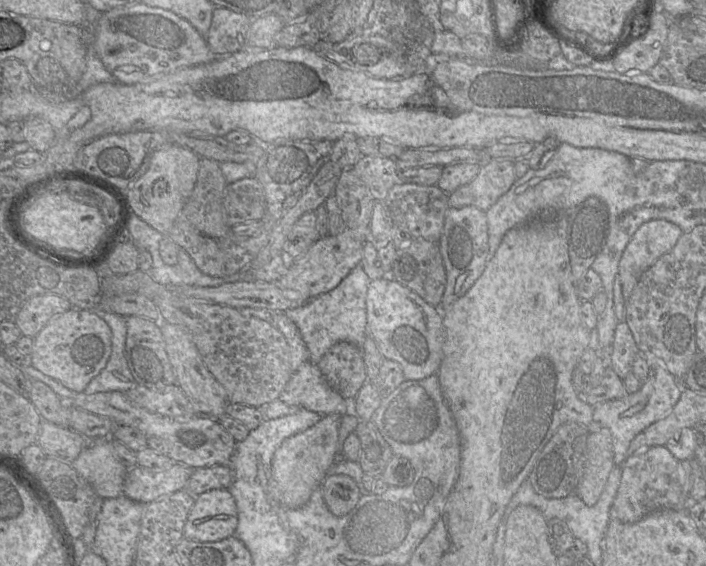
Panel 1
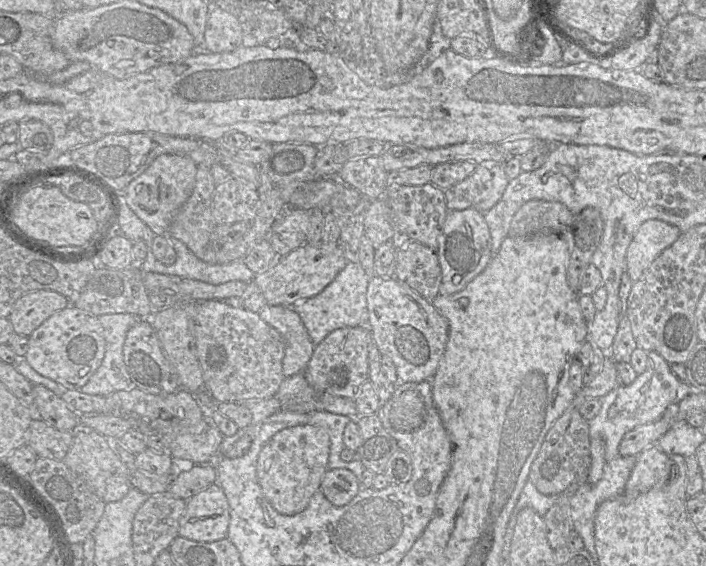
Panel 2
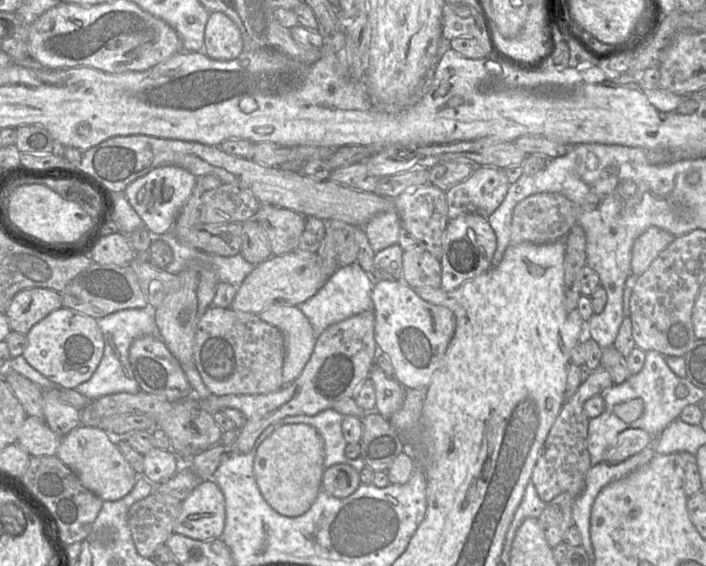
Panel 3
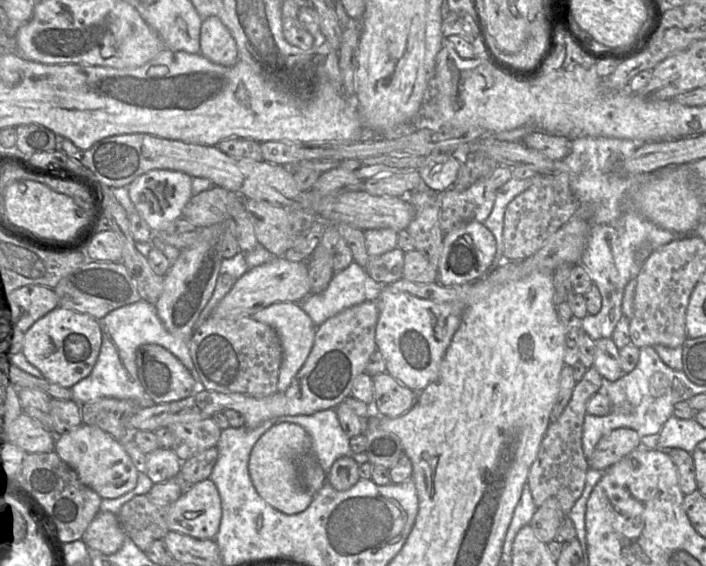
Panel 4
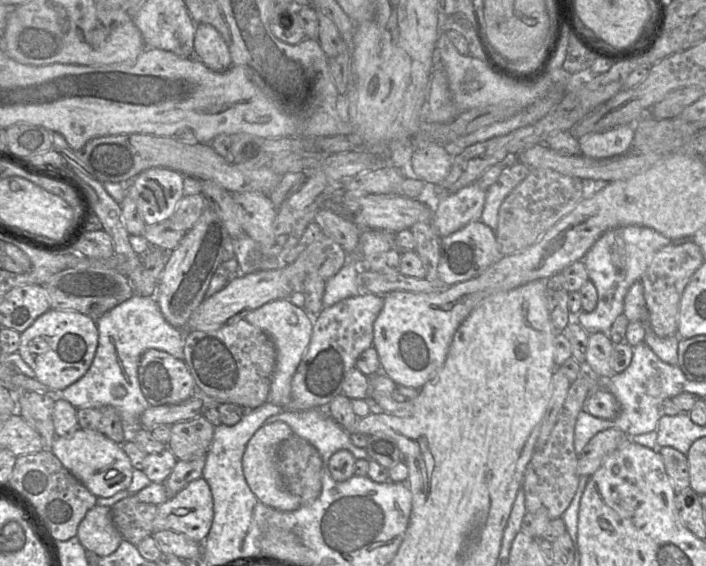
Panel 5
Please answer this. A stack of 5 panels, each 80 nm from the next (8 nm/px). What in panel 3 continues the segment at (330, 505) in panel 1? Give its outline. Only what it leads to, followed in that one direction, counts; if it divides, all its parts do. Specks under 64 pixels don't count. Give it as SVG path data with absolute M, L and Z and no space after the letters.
M347 463L326 468L322 476L322 489L336 498L346 498L360 485L359 472Z

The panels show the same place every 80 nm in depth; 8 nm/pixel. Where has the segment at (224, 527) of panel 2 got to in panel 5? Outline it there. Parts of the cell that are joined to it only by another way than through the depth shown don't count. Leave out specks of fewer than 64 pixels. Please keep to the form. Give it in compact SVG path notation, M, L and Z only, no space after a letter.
M200 477L175 496L158 505L153 533L173 530L203 543L214 518L214 503L208 482Z

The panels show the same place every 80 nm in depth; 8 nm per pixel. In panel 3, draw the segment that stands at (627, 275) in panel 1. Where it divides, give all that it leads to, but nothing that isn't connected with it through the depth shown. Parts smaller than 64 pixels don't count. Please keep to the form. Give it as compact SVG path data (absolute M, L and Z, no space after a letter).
M655 226L649 227L634 242L632 247L631 275L643 274L653 260L675 239L675 237Z

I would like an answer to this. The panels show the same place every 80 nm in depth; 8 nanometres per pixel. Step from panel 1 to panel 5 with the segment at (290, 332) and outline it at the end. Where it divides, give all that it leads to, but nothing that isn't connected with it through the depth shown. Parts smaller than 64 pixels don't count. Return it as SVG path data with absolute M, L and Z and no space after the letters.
M288 298L270 301L249 312L244 319L265 331L276 348L276 364L272 374L268 402L284 409L290 407L293 376L307 350L312 336L314 317L305 308L294 305Z

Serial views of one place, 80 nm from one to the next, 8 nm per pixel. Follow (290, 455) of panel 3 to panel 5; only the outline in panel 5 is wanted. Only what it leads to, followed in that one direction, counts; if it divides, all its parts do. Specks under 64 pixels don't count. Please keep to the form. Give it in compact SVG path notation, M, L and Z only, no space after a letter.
M284 422L264 424L248 441L242 458L245 479L258 500L271 508L286 512L296 511L303 505L297 496L285 488L277 466L278 449L293 434L291 427Z

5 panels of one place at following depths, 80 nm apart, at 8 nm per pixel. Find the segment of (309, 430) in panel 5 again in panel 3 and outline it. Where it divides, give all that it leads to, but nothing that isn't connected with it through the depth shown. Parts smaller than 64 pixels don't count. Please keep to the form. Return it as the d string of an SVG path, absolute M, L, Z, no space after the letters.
M333 408L315 415L292 415L280 419L277 425L304 423L313 426L320 434L324 443L324 468L339 463L347 463L358 472L365 466L361 457L349 459L345 456L347 442L342 432L343 416Z

